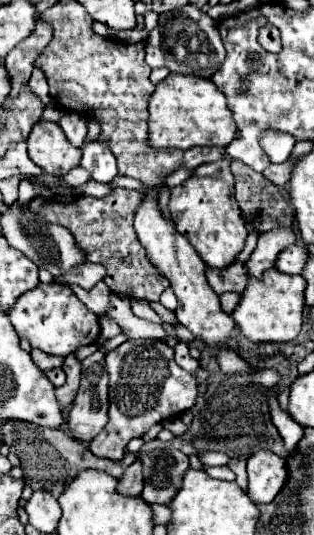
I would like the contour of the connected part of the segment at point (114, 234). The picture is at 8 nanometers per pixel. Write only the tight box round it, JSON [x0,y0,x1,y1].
[30,189,168,301]

